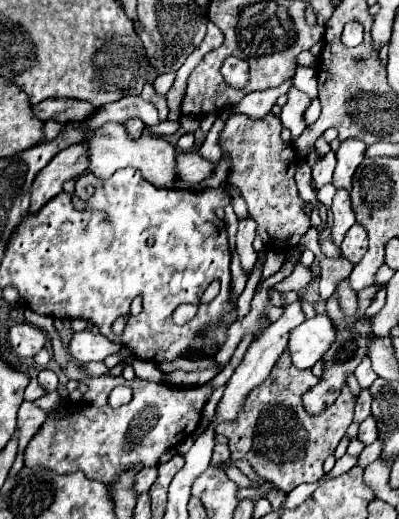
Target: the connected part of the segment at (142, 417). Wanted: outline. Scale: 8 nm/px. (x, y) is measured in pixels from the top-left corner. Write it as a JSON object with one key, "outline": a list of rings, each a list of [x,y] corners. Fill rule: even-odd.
{"outline":[[[72,356],[63,371],[68,379],[86,384],[87,392],[83,394],[81,402],[61,402],[57,410],[47,414],[47,420],[29,440],[23,452],[23,462],[29,468],[47,468],[57,474],[81,470],[87,478],[99,480],[107,486],[111,486],[129,468],[157,466],[163,452],[187,440],[195,432],[201,410],[211,394],[207,384],[175,388],[139,378],[125,380],[123,376],[89,376]],[[119,384],[125,384],[133,390],[133,400],[113,410],[107,402],[107,396]]]}

